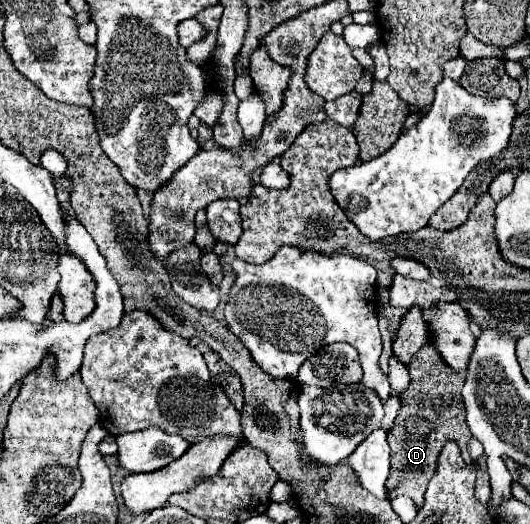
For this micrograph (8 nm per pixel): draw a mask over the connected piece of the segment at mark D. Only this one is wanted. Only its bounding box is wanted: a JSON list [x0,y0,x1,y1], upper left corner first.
[386,342,472,508]

